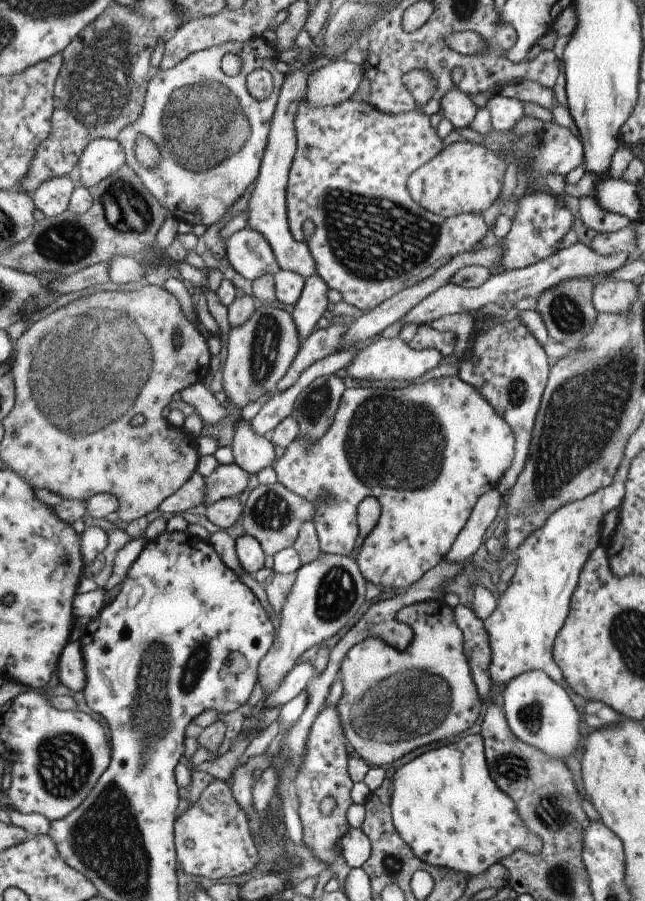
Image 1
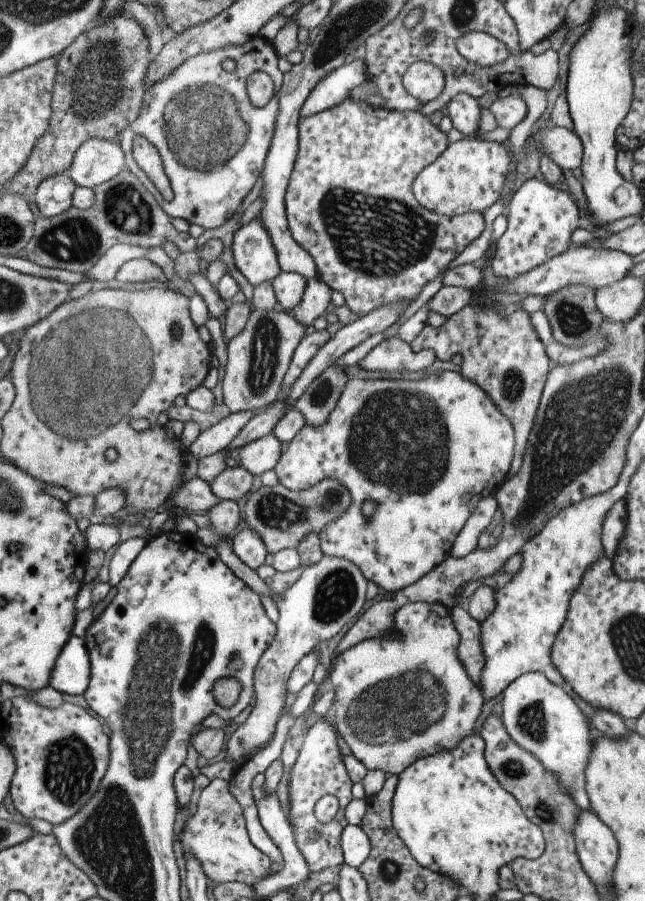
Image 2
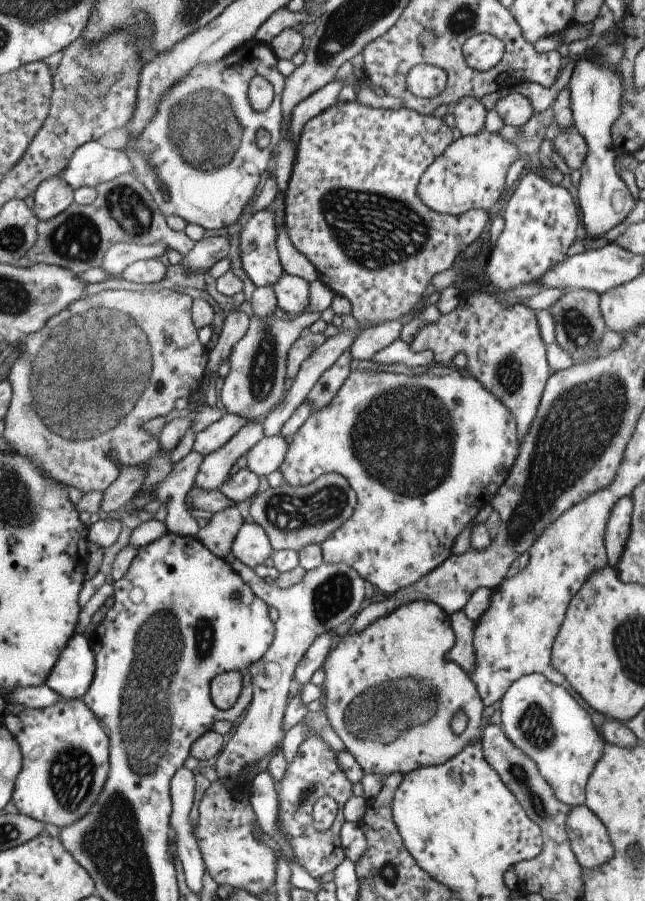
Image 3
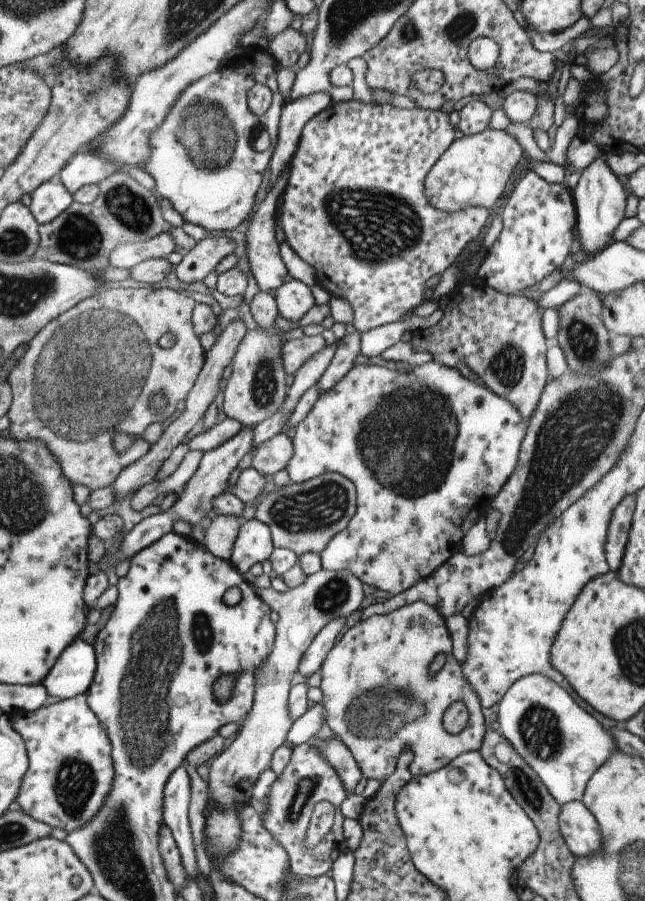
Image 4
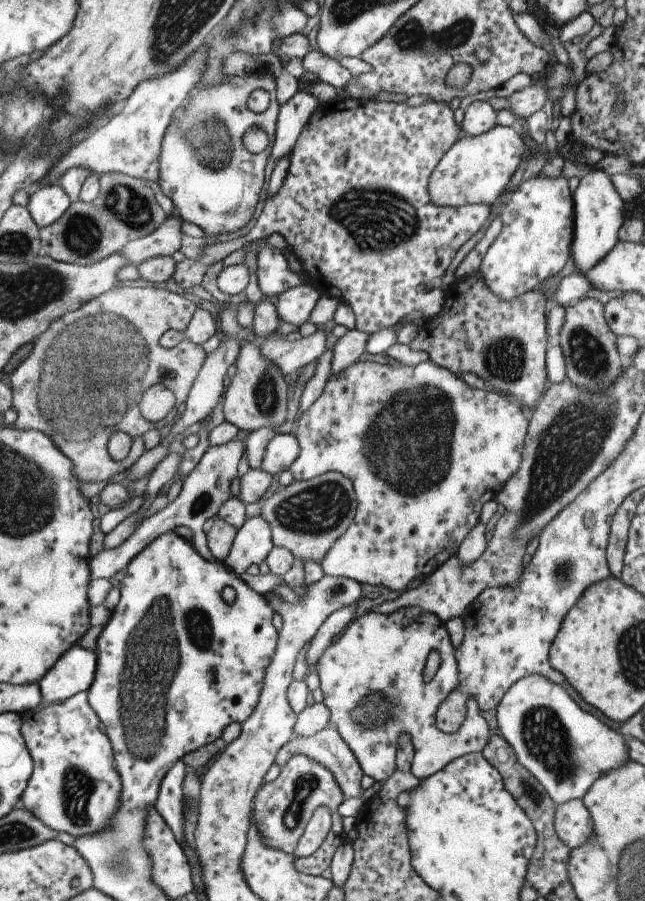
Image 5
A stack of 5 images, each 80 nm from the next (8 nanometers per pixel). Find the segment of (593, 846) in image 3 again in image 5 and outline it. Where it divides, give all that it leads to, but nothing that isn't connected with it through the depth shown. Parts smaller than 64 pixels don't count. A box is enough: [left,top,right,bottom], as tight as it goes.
[553,799,593,850]

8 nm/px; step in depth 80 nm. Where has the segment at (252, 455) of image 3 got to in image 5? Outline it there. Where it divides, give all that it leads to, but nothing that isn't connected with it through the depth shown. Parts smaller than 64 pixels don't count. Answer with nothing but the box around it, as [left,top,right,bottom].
[259,433,299,475]

